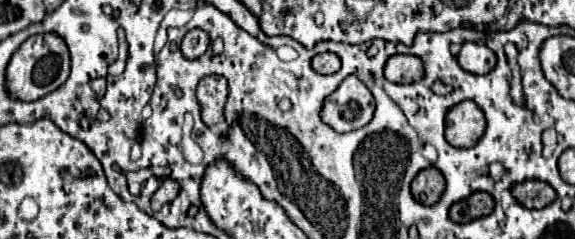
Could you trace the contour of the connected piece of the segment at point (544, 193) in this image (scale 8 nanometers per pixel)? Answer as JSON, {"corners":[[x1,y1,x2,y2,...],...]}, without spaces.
{"corners":[[524,181,512,187,512,195,528,209,542,209,556,199,556,191,544,181]]}

